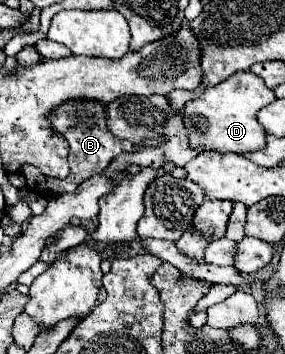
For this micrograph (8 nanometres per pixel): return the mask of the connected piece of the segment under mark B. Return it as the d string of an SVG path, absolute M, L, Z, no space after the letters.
M84 98L66 100L50 112L48 120L54 126L54 130L60 132L70 144L70 174L64 180L54 180L54 178L44 176L36 166L24 164L22 166L22 176L26 178L26 188L32 190L32 192L38 192L38 196L52 198L56 194L74 192L84 180L88 180L94 174L100 174L110 164L110 160L114 156L118 156L122 152L130 152L134 148L132 142L120 140L108 130L106 104L102 104L98 100L84 100Z

